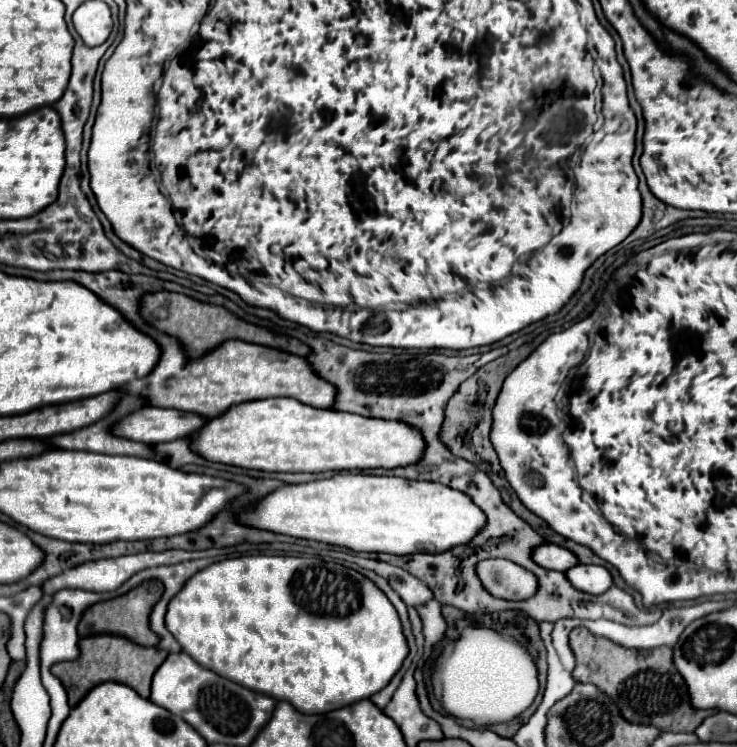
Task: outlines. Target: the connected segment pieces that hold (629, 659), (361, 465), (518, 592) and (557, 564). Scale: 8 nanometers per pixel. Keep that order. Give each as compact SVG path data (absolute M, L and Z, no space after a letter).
M577 627L569 635L571 649L575 653L577 665L573 671L575 681L599 685L609 697L615 699L621 713L631 723L655 725L661 731L695 731L705 717L717 713L719 709L695 709L691 705L689 689L685 679L673 665L673 649L663 645L657 649L629 649L611 639L591 635L589 629Z
M263 399L247 401L247 405L235 405L231 413L223 413L223 417L211 419L211 425L207 425L207 429L203 429L199 437L191 437L191 447L195 453L203 455L209 461L237 465L243 469L259 469L269 473L325 473L353 469L397 469L415 465L417 461L421 461L427 443L423 439L423 433L413 425L405 425L405 421L375 419L347 411L307 407L297 399Z
M507 559L481 561L477 565L477 575L483 581L483 587L499 599L511 599L511 597L529 599L539 589L539 581L531 571Z
M553 543L539 545L539 549L535 549L533 557L535 557L535 563L539 563L541 567L555 569L555 571L567 571L567 569L579 565L579 559L575 557L575 553L559 547L559 545L553 545Z

